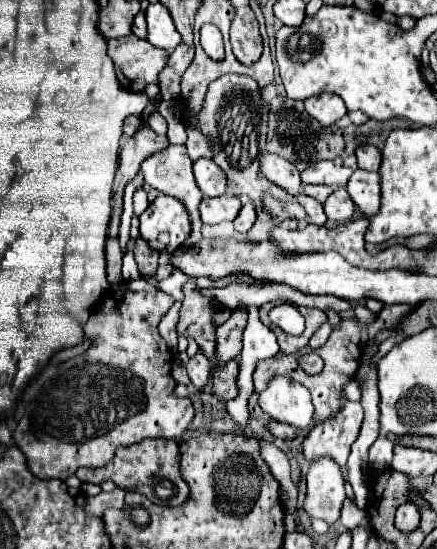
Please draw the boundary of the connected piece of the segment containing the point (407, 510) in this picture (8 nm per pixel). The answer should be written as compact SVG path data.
M403 503L397 508L395 526L403 533L413 533L419 527L419 509L413 503Z

